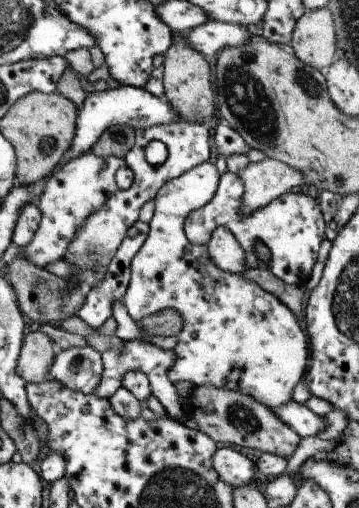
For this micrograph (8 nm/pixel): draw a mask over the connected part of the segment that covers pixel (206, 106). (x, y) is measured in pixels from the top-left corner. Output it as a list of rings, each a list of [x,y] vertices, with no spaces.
[[[175,32],[173,34],[173,44],[164,53],[165,59],[162,65],[165,100],[174,107],[181,121],[204,124],[207,118],[210,120],[217,113],[213,66],[199,51],[186,43],[183,34]]]

